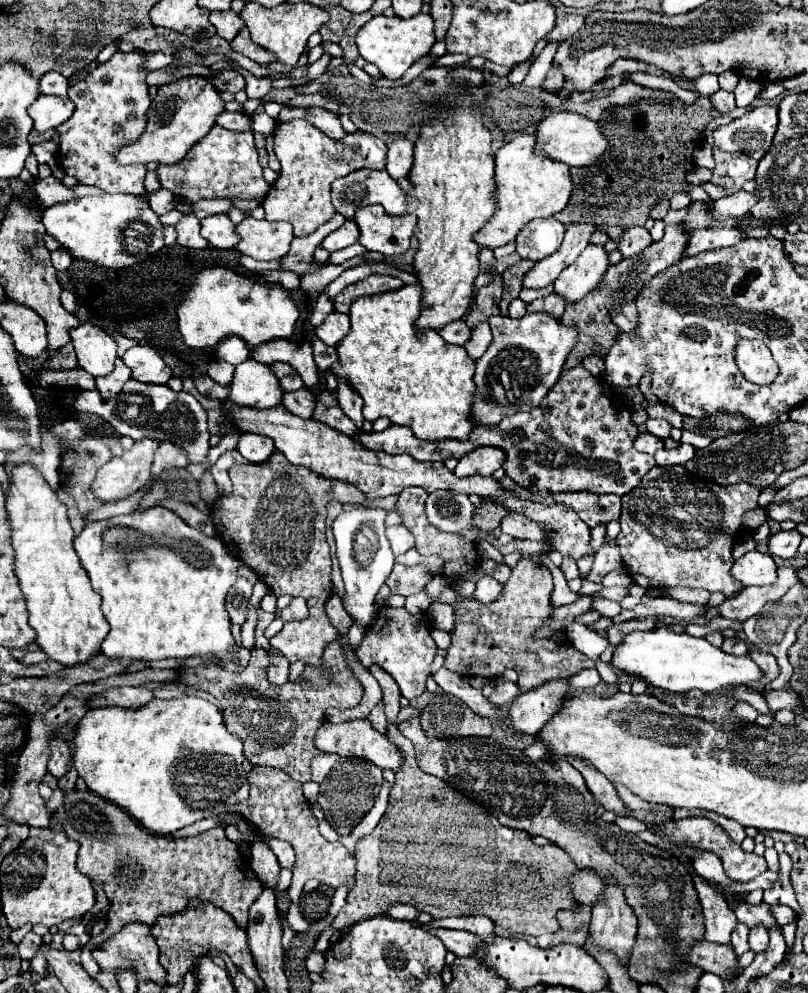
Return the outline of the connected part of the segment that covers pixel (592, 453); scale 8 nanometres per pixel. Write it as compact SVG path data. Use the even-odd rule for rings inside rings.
M583 365L565 371L533 411L505 417L499 425L475 427L471 435L475 437L475 433L481 437L481 445L503 449L507 455L505 475L541 497L547 497L549 491L615 493L623 497L655 465L651 455L633 449L639 431L631 423L629 407L611 391L609 383L593 377Z

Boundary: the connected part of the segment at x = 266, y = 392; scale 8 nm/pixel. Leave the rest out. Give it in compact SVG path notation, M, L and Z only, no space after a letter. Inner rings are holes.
M247 359L245 363L235 367L233 381L229 383L229 395L223 401L221 413L223 423L229 427L221 429L221 435L235 433L237 427L231 423L231 415L227 415L227 407L255 407L255 409L271 409L281 403L283 391L279 391L279 381L271 375L269 367L257 363L255 359Z

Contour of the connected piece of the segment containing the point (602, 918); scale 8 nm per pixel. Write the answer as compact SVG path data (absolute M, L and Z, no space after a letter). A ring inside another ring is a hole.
M613 881L605 883L601 903L597 903L591 911L589 935L595 947L611 951L625 967L629 967L637 935L637 917L625 903L623 891Z

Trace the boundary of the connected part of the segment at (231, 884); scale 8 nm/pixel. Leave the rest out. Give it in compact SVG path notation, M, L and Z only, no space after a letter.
M73 791L65 795L63 805L57 809L57 821L71 839L79 841L77 867L83 875L99 885L107 885L115 879L119 881L115 893L107 893L109 913L105 929L91 937L81 949L81 965L91 977L99 973L99 965L91 959L91 951L101 947L101 943L111 939L121 927L129 923L151 925L161 915L183 911L193 899L211 901L227 911L241 929L247 927L249 907L261 895L263 885L253 875L247 857L225 837L221 825L185 839L155 835L143 829L121 807L91 791Z

